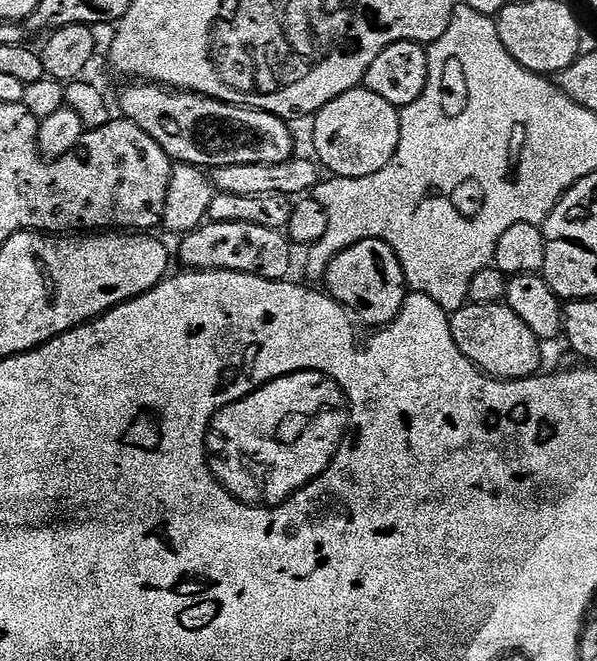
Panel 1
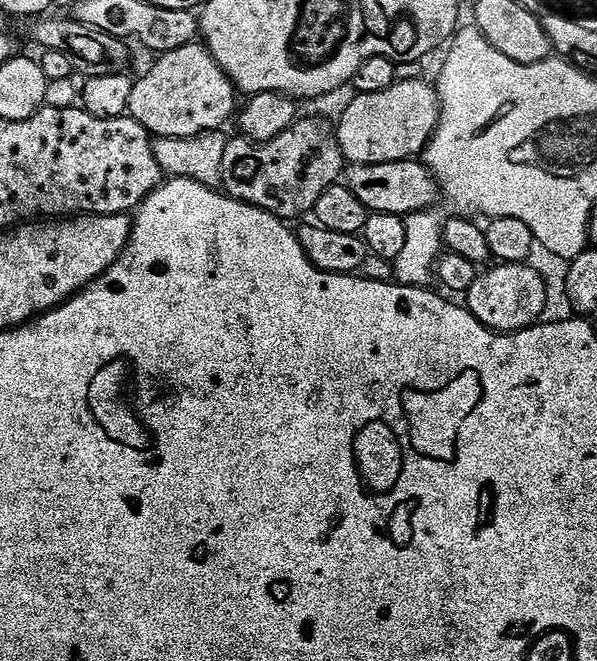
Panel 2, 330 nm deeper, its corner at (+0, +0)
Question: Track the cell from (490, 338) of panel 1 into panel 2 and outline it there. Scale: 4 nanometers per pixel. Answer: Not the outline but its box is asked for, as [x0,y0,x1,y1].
[466,262,546,332]

